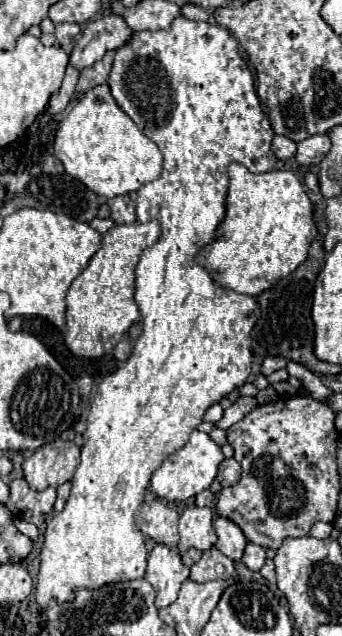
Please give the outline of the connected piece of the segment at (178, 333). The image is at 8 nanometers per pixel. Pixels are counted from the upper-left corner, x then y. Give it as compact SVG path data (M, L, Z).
M178 16L170 30L134 32L132 40L116 50L108 86L116 104L134 120L140 132L156 142L164 156L160 178L136 192L138 222L158 220L162 236L142 252L136 266L134 298L142 314L142 332L126 364L98 384L88 412L86 442L80 466L72 478L70 498L64 510L54 514L46 524L36 586L40 610L46 610L50 600L58 604L72 602L80 588L98 590L106 584L144 578L148 562L146 536L136 528L134 516L144 502L150 478L170 454L184 448L190 432L202 424L206 410L248 380L252 370L250 332L260 314L256 298L218 286L210 272L196 262L200 250L216 240L216 232L226 218L226 170L230 162L238 162L252 172L268 172L276 166L276 156L270 150L274 130L260 108L254 80L246 60L238 52L238 42L218 24L192 22Z

